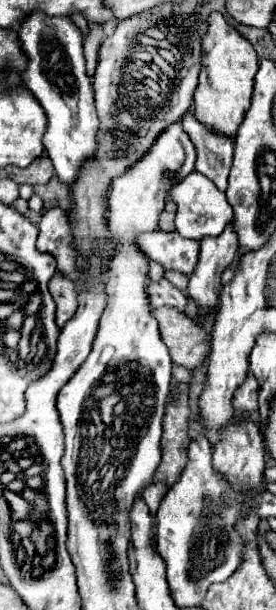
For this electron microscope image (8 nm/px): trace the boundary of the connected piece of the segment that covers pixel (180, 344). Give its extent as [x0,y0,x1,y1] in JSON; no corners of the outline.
[152,307,210,371]

